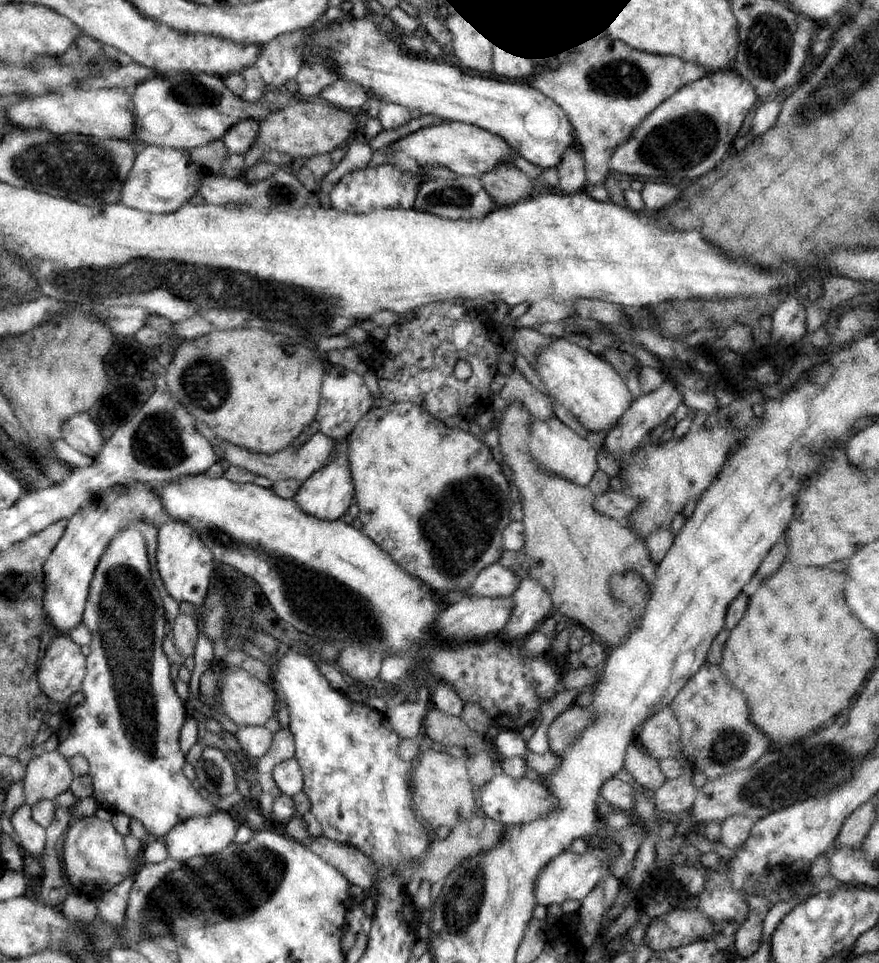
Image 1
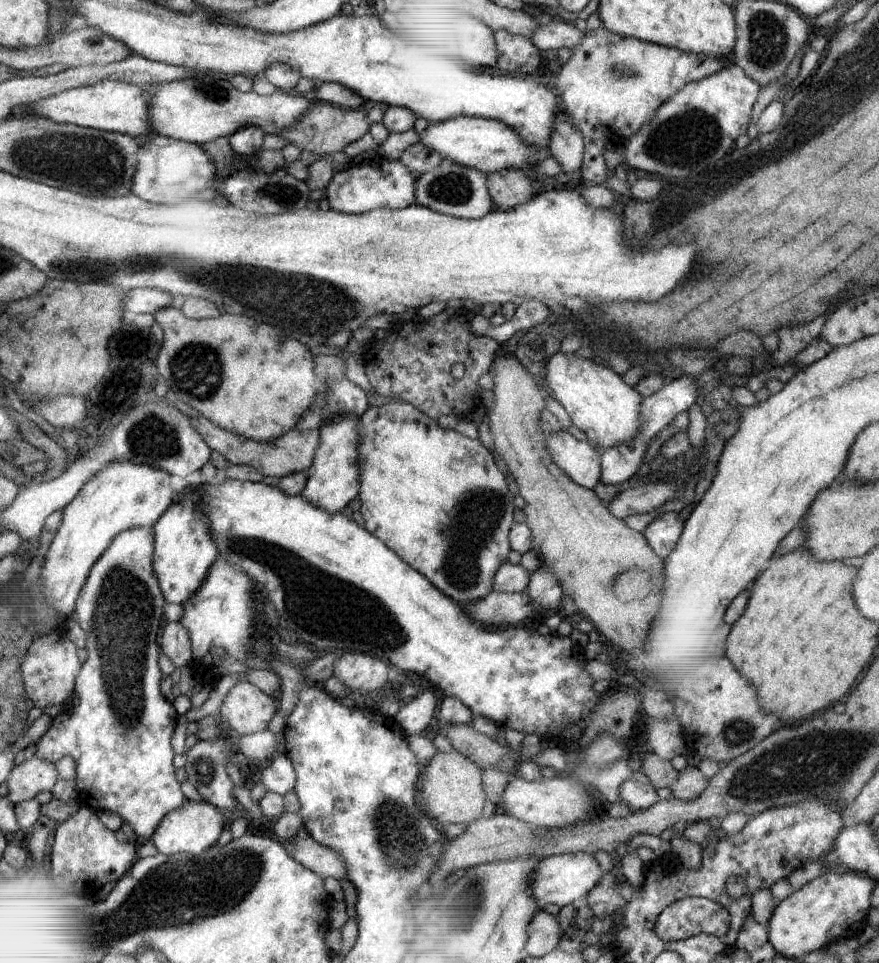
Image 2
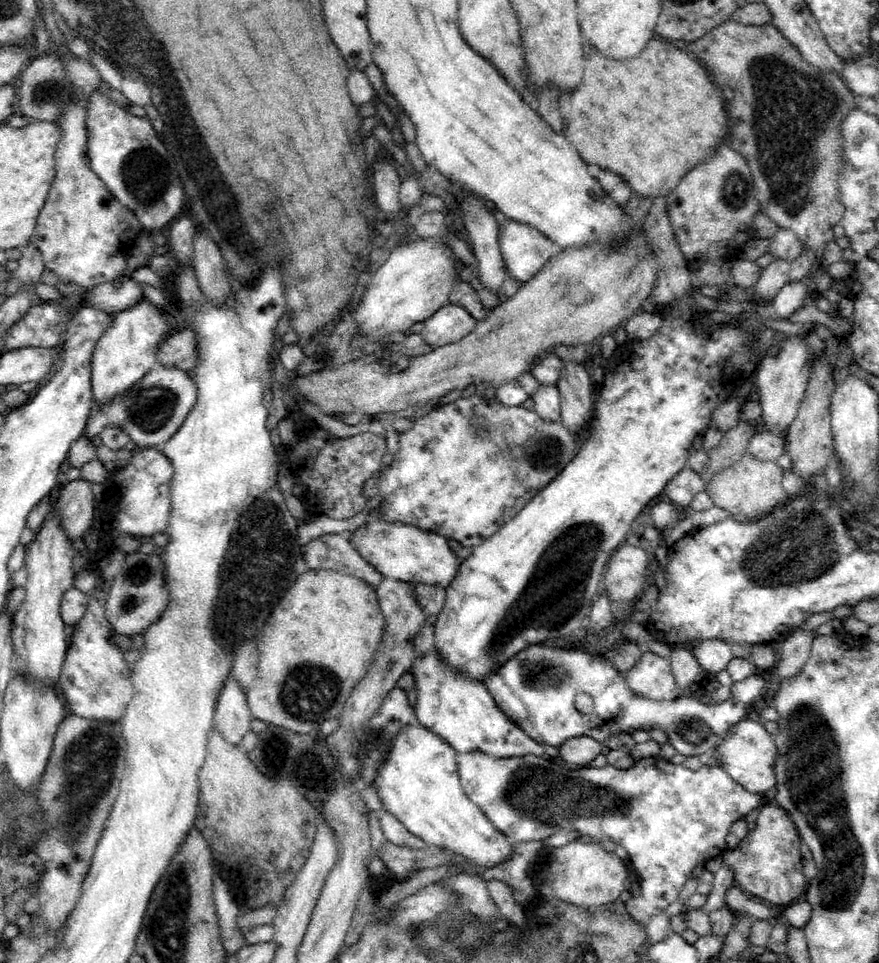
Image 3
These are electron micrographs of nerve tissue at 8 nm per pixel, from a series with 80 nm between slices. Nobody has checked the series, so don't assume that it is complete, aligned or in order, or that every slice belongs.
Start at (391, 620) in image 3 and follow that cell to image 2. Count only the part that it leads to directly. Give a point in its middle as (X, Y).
(295, 452)

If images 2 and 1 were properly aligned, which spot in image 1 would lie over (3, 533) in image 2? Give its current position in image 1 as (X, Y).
(8, 535)

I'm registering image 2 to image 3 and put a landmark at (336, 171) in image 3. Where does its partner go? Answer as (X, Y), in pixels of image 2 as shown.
(714, 326)

